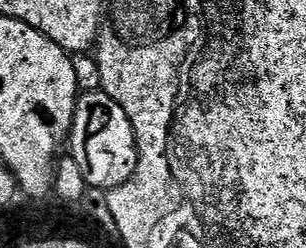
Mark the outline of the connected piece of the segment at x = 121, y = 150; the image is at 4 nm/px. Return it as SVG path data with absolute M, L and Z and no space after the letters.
M102 91L83 93L75 110L75 119L78 128L83 128L81 162L88 186L92 190L110 191L133 181L139 170L139 141L123 108Z

